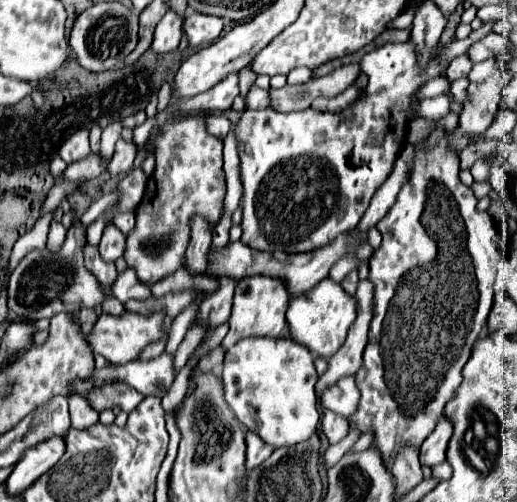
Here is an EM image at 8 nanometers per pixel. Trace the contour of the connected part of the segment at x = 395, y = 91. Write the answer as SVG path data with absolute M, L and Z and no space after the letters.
M492 21L484 23L466 39L450 41L426 65L420 63L416 45L410 39L404 43L386 43L378 47L360 61L362 71L368 75L368 85L344 111L330 113L316 111L312 107L292 113L278 113L274 109L246 109L234 127L242 179L242 243L262 251L302 253L328 245L334 241L334 237L338 237L338 233L354 229L366 213L374 191L392 173L402 139L408 135L408 125L418 117L418 89L426 81L440 77L448 69L450 61L458 55L464 55L472 43L486 37L492 31L492 25Z

